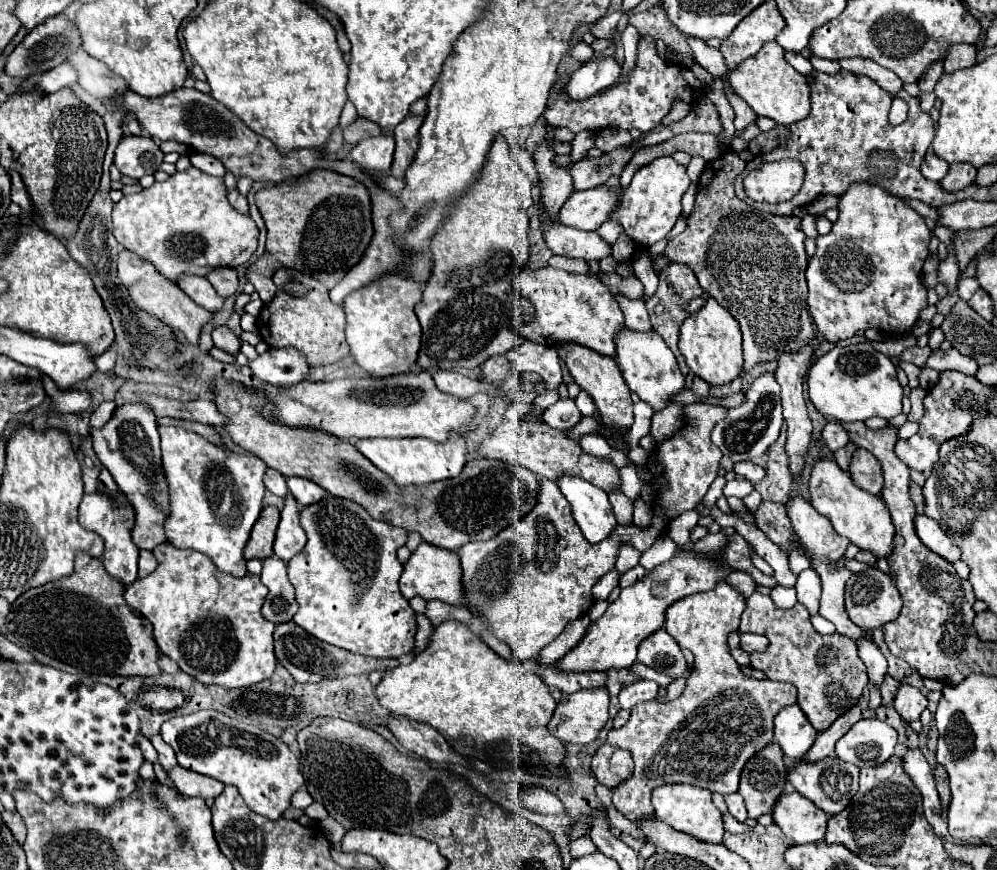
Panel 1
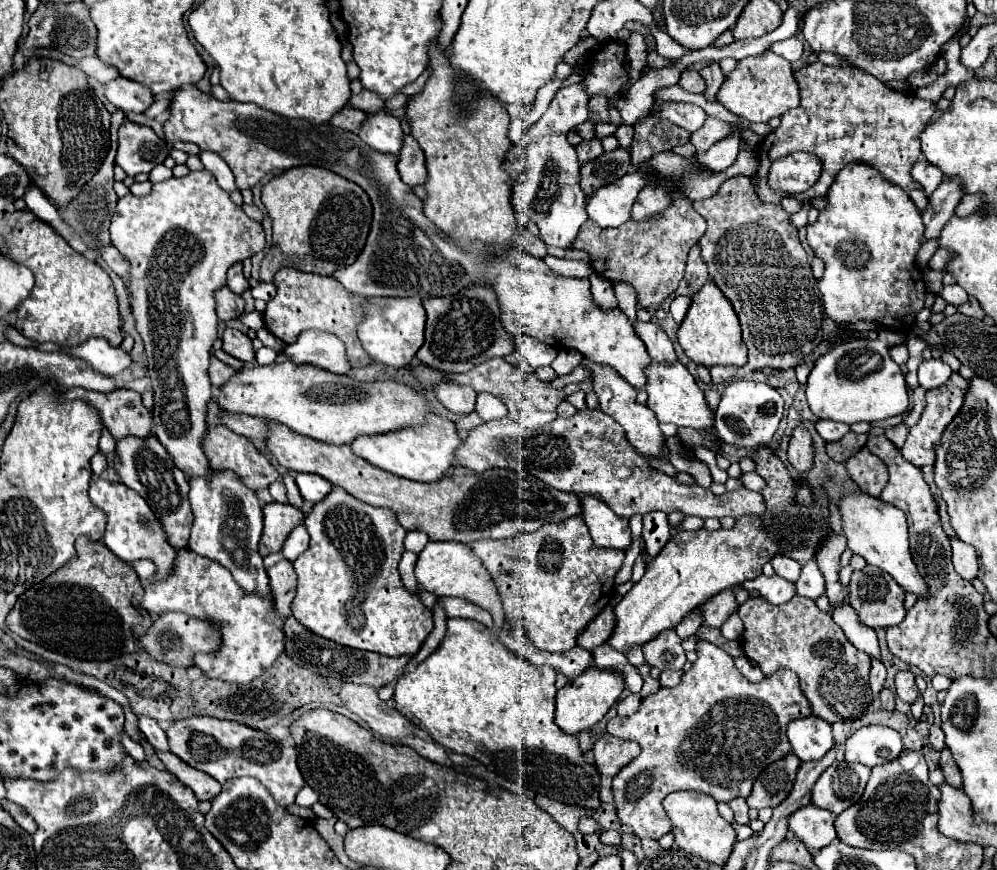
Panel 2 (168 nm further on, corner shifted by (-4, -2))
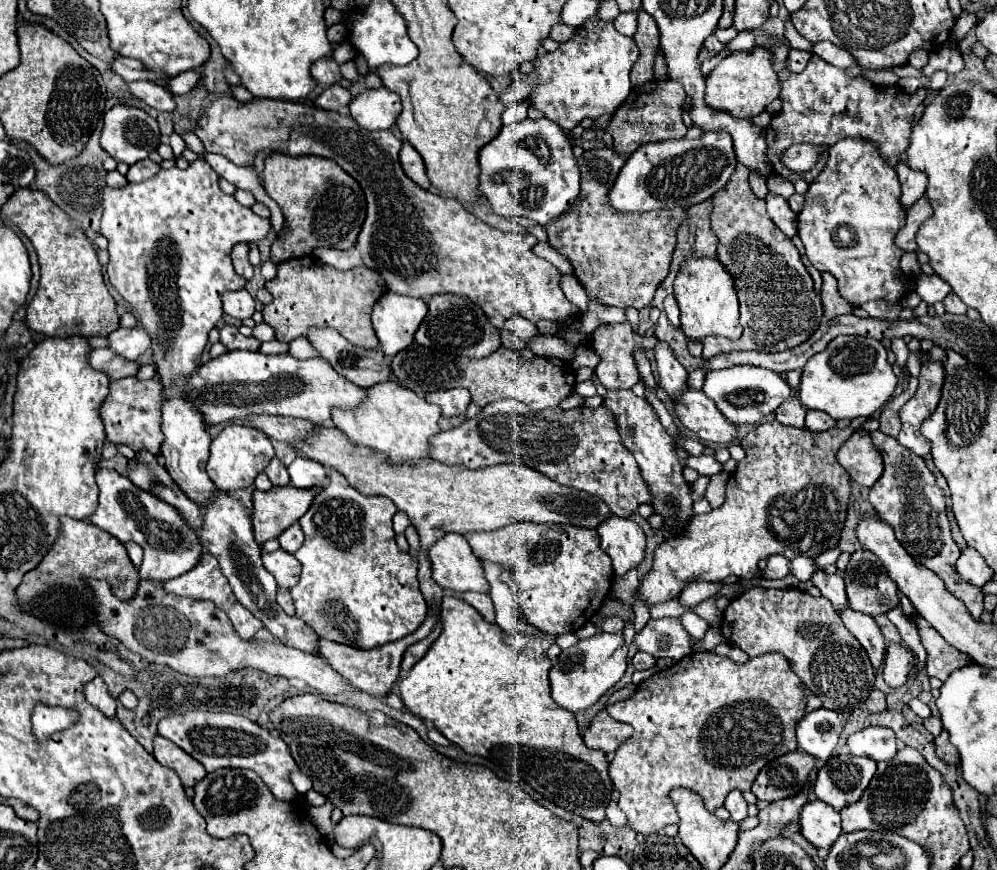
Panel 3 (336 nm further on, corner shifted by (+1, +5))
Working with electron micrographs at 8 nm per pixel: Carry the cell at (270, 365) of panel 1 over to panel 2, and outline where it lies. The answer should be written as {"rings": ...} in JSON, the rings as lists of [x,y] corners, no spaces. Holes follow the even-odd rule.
{"rings":[[[318,330],[302,332],[302,336],[298,336],[294,344],[286,346],[282,354],[298,366],[310,364],[334,374],[346,374],[350,370],[342,340]]]}

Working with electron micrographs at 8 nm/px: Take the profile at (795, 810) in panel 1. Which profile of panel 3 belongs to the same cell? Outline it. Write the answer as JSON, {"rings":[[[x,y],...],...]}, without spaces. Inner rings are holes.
{"rings":[[[823,801],[807,803],[801,811],[801,835],[813,845],[829,849],[841,833],[839,811]]]}

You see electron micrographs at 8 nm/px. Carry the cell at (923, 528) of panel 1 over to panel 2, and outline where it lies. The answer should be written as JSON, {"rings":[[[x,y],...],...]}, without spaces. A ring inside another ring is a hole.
{"rings":[[[950,538],[950,548],[952,548],[952,564],[954,570],[964,578],[964,580],[972,580],[978,574],[978,562],[976,562],[976,554],[974,548],[966,542],[962,542],[960,538]]]}

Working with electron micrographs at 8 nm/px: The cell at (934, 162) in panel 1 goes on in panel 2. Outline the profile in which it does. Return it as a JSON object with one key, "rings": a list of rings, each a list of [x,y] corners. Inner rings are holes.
{"rings":[[[924,158],[914,164],[914,168],[912,168],[910,174],[912,174],[912,178],[922,186],[922,190],[926,192],[926,196],[928,196],[930,192],[934,192],[934,188],[938,188],[938,184],[944,180],[942,170],[930,166],[930,162],[924,160]]]}

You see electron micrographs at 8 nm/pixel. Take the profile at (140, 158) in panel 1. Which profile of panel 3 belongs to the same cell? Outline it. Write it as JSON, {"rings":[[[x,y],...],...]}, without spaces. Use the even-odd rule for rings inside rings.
{"rings":[[[115,105],[105,113],[103,119],[103,131],[101,131],[101,147],[117,161],[123,161],[127,165],[133,165],[141,159],[145,159],[149,153],[153,153],[159,145],[159,127],[157,121],[147,115],[139,107],[129,105]]]}

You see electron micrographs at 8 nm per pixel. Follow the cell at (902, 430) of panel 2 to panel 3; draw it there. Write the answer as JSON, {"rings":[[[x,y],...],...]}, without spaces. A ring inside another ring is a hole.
{"rings":[[[911,377],[908,388],[899,396],[891,399],[891,401],[883,407],[883,411],[881,411],[881,415],[879,415],[879,423],[881,423],[879,431],[881,431],[881,433],[885,433],[885,435],[889,435],[889,437],[897,437],[899,427],[901,427],[901,423],[899,423],[899,410],[909,398],[913,397],[917,387],[918,379]]]}

